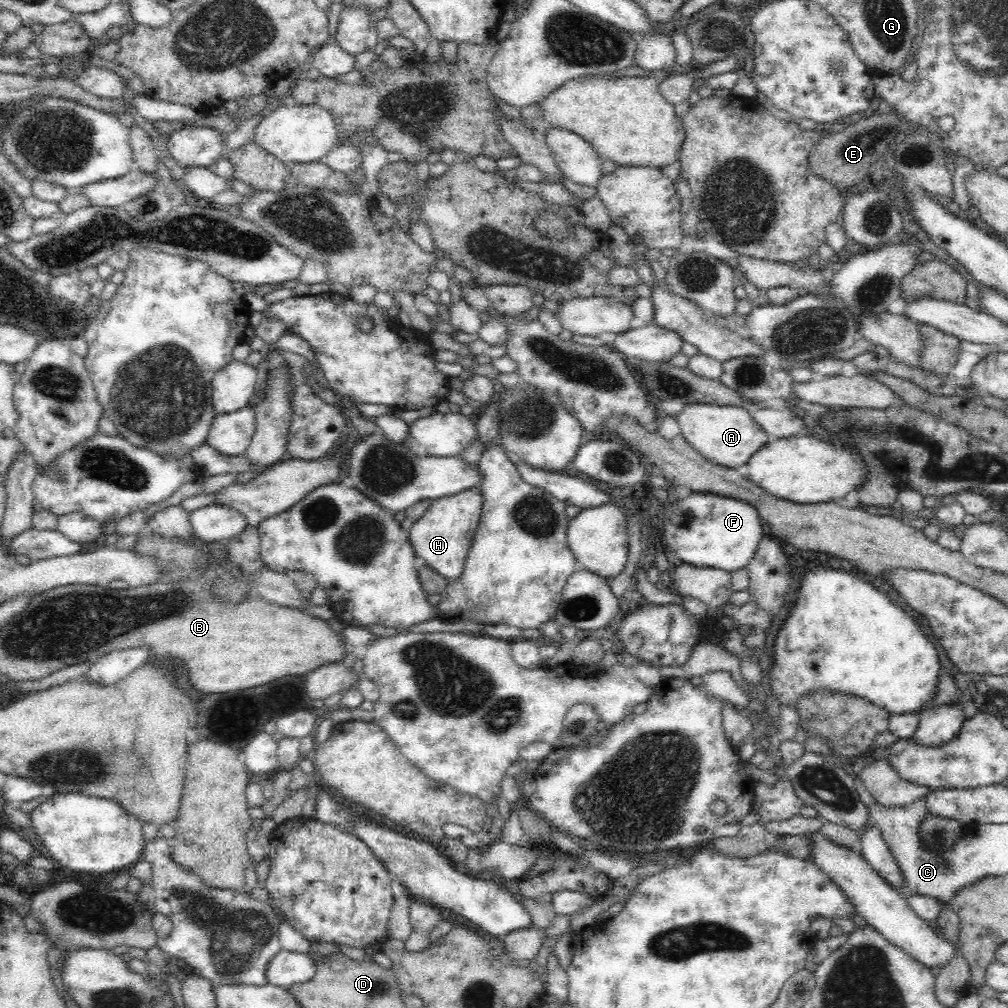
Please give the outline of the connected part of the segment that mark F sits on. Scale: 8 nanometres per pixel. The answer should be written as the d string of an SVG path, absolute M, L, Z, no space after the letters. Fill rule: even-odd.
M696 494L680 500L674 499L665 508L666 518L662 541L668 551L674 552L679 558L679 562L693 564L698 567L721 568L728 572L734 572L745 567L754 556L762 535L761 519L757 510L747 502L736 500L717 494Z

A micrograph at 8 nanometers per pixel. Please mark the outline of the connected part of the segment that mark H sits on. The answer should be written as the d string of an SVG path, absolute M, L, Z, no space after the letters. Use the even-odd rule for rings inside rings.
M465 488L460 492L434 499L430 508L412 523L409 531L409 541L417 560L422 559L426 566L443 576L448 582L457 580L459 576L462 576L466 556L470 546L472 546L480 520L481 504L482 495L476 488Z

